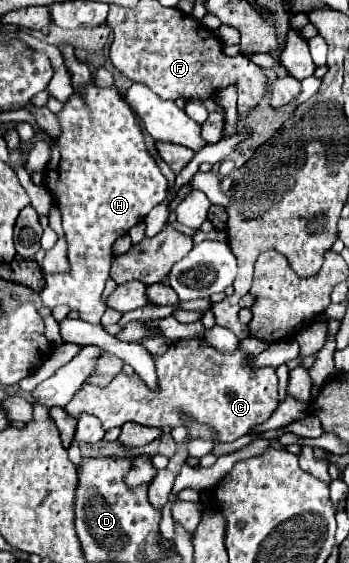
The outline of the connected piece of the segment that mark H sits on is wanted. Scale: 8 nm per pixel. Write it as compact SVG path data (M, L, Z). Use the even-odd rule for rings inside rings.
M89 85L81 91L75 91L57 117L61 119L63 133L57 139L45 135L51 147L51 159L45 167L45 181L63 215L71 271L61 275L45 275L45 289L41 291L41 299L49 309L57 305L69 305L81 313L83 321L99 325L99 319L107 309L101 301L101 293L105 289L105 281L109 279L109 267L113 259L111 247L117 237L125 235L133 225L141 223L155 205L165 201L169 183L143 143L135 113L127 107L125 101L121 101L121 95L115 89L97 89Z

